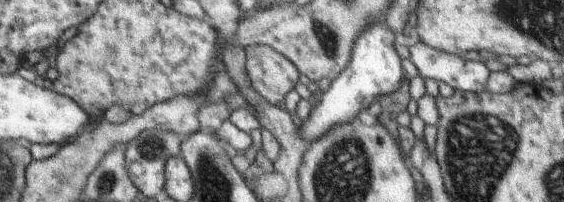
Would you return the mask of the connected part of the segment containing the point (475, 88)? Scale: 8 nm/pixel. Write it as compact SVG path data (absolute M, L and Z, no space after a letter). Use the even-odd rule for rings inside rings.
M421 41L408 46L408 60L421 78L445 82L454 88L470 93L484 92L483 85L489 71L482 60L463 60L457 54L440 51Z

